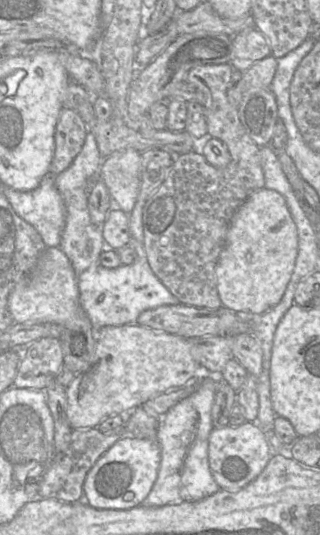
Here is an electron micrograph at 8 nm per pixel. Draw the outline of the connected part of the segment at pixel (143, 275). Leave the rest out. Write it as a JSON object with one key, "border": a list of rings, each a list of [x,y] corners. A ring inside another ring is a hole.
{"border":[[[138,200],[129,213],[130,246],[135,252],[132,264],[117,268],[105,268],[93,263],[78,275],[80,304],[95,330],[105,326],[121,326],[134,324],[139,315],[149,309],[164,305],[177,305],[179,300],[163,285],[150,268],[143,247],[144,235],[142,228],[142,210],[146,201]]]}

